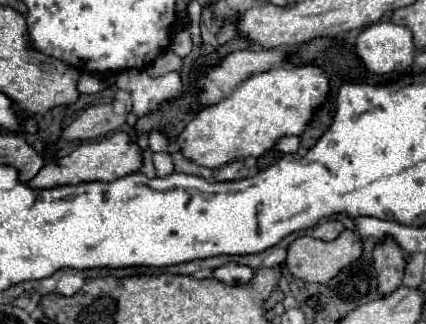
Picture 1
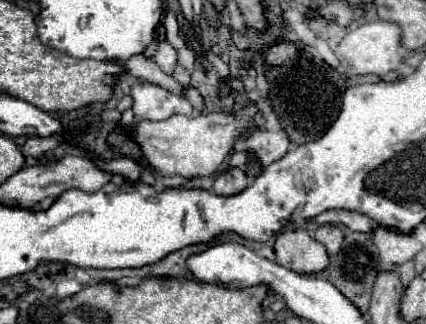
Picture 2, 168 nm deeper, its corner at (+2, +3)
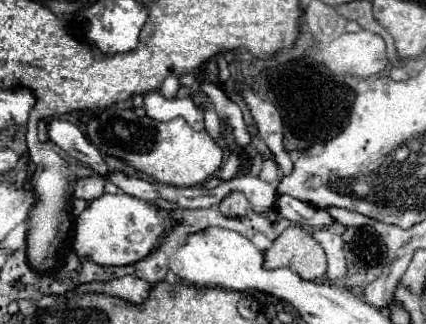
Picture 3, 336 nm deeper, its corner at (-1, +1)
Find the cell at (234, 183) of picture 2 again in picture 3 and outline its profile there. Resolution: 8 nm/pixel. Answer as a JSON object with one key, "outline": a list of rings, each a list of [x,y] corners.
{"outline":[[[231,192],[221,204],[219,212],[229,218],[243,218],[249,214],[249,200],[241,192]]]}

